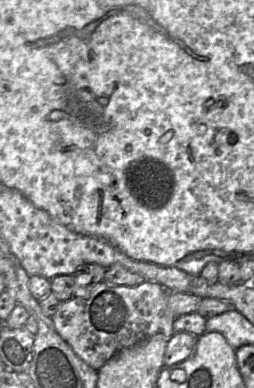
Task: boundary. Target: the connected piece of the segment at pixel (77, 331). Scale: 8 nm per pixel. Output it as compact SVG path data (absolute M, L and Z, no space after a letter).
M102 281L87 297L71 297L61 302L57 312L52 316L56 331L72 348L74 353L89 367L99 370L111 357L124 348L132 347L148 338L162 334L171 337L174 334L173 316L168 306L168 290L160 284L144 281L138 286L120 286Z

